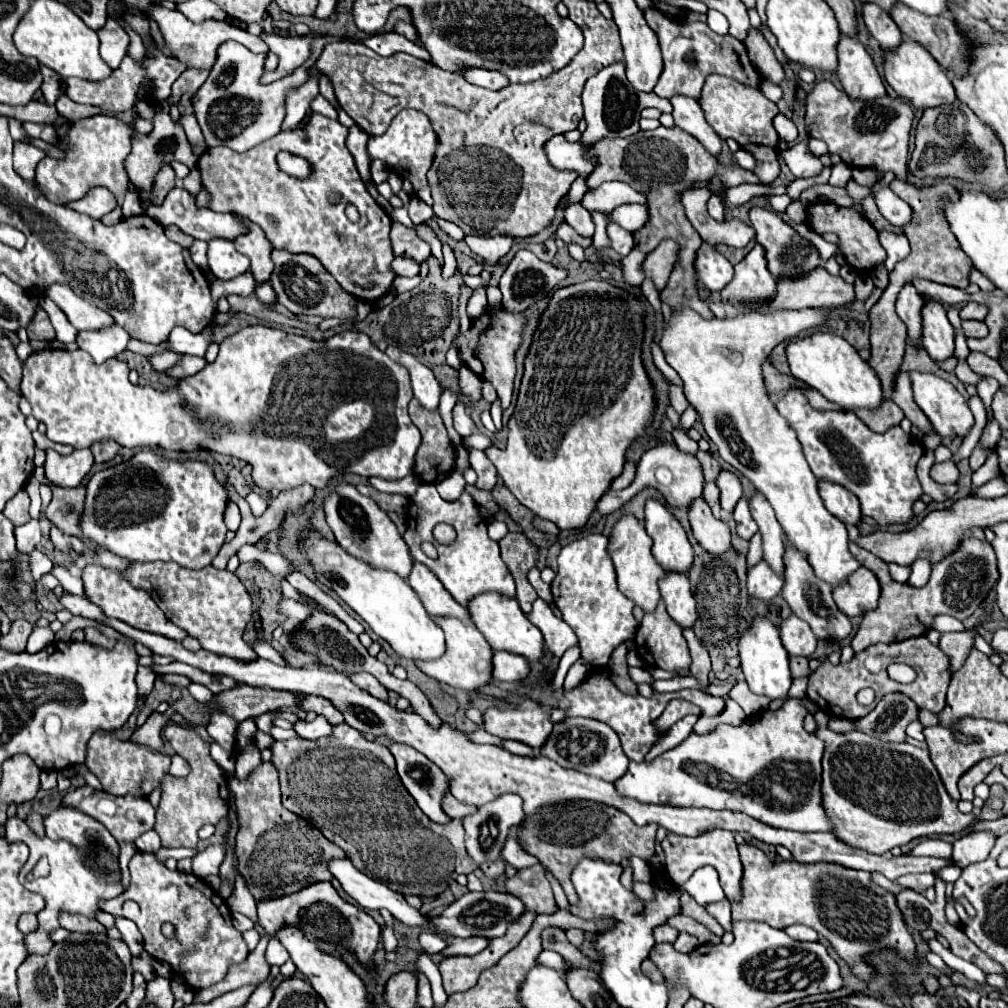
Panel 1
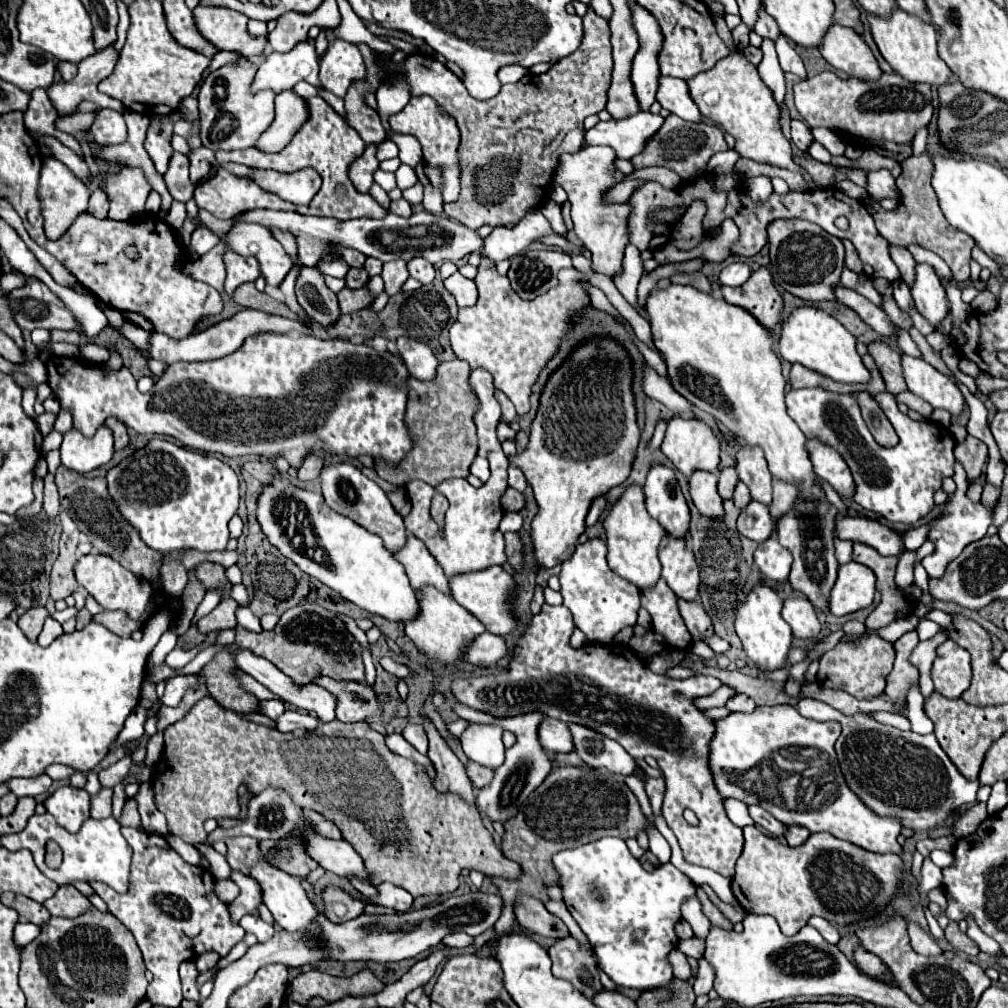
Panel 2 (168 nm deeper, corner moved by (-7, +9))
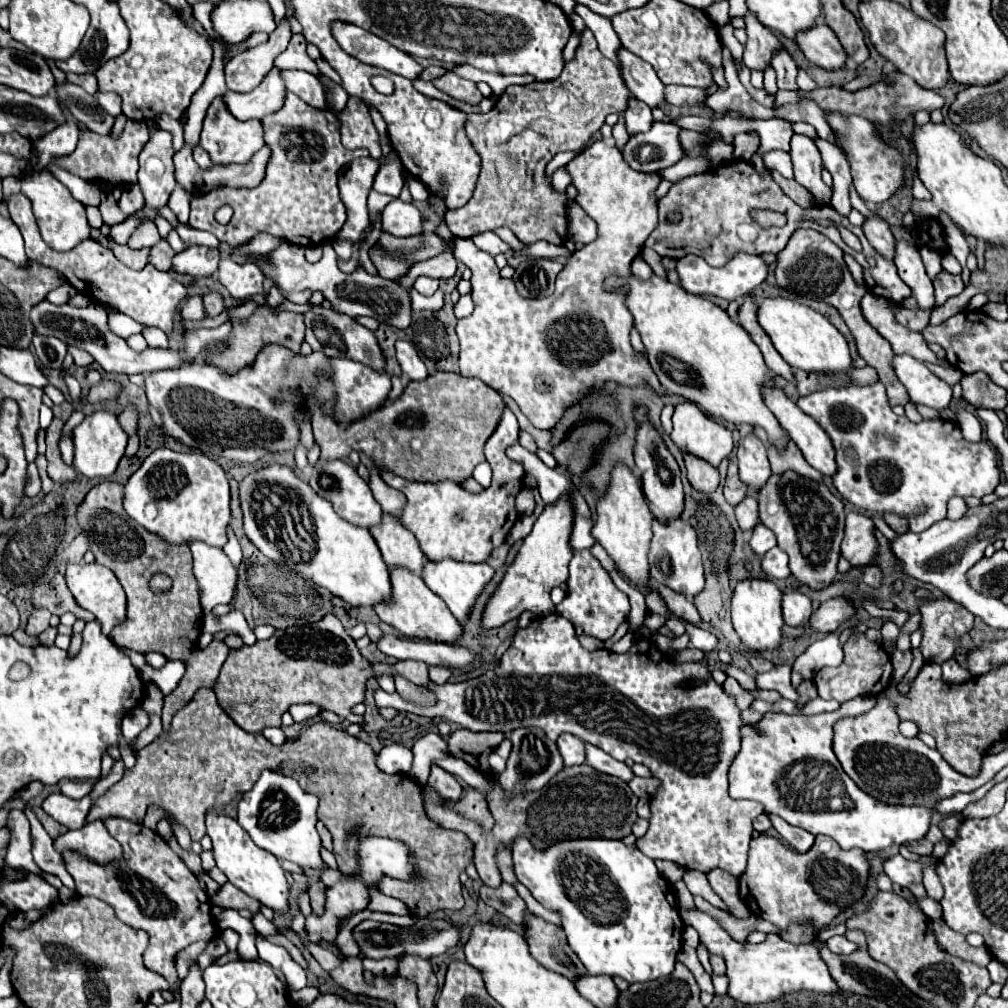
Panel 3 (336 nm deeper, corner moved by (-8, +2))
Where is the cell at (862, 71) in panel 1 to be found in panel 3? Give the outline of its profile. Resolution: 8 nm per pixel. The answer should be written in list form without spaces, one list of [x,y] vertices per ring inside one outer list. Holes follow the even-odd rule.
[[[819,22],[807,32],[797,34],[797,44],[809,62],[829,72],[841,70],[849,60],[837,34],[833,34],[833,30],[823,22]]]

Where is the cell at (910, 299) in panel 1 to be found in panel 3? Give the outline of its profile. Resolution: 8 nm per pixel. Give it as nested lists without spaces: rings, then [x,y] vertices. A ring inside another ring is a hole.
[[[867,218],[865,224],[863,224],[863,232],[869,240],[869,244],[889,262],[893,262],[893,246],[895,246],[895,238],[887,226],[887,222],[883,220],[873,220],[873,218]]]

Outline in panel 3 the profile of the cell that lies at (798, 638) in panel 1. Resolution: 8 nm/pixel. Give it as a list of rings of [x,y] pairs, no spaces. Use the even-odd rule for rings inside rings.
[[[801,592],[783,594],[783,620],[787,626],[803,628],[811,618],[811,600]]]

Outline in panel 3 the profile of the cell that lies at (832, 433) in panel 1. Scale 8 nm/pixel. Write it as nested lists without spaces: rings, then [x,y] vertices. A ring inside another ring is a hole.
[[[881,382],[873,386],[847,386],[847,388],[827,388],[813,392],[797,400],[797,406],[809,414],[819,426],[829,434],[837,450],[837,474],[833,476],[833,486],[851,502],[855,508],[871,514],[893,512],[907,520],[911,532],[923,532],[931,524],[945,518],[945,506],[951,496],[985,496],[995,490],[1001,480],[1001,470],[997,466],[997,454],[989,442],[971,444],[963,438],[959,426],[947,420],[923,420],[919,424],[897,416],[885,396]]]

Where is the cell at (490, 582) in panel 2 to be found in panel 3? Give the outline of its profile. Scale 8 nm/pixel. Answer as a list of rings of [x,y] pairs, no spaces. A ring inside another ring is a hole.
[[[441,560],[441,562],[427,562],[425,570],[421,572],[421,578],[435,594],[439,594],[445,600],[445,604],[449,606],[449,610],[459,622],[467,622],[473,604],[477,602],[481,590],[487,586],[493,574],[495,570],[489,564],[467,564],[467,562],[455,562],[455,560]]]

